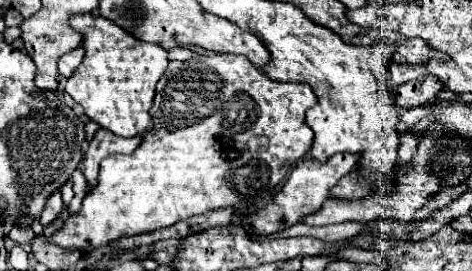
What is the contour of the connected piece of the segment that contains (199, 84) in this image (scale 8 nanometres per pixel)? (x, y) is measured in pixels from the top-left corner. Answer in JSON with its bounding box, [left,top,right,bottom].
[49,55,317,249]

